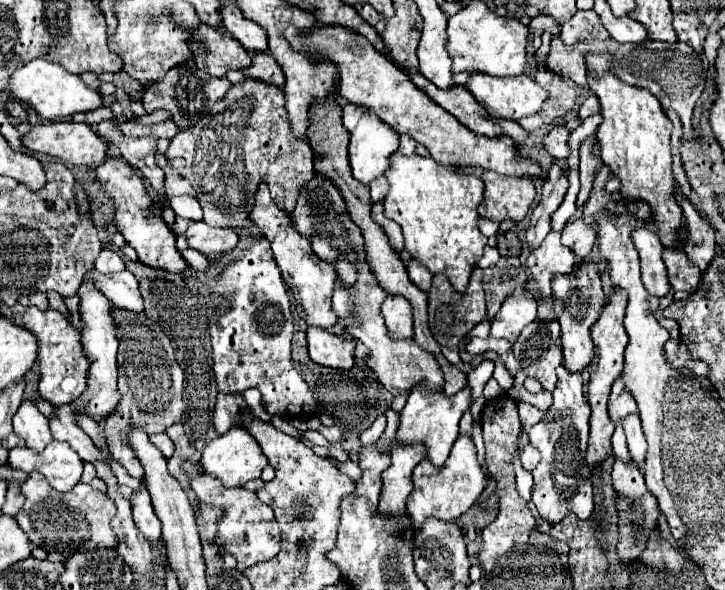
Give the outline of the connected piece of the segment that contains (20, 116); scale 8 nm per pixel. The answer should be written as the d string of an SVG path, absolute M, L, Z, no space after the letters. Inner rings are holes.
M9 100L9 102L7 102L7 114L9 114L11 118L19 120L19 122L27 122L27 112L25 112L23 104L17 102L17 100Z

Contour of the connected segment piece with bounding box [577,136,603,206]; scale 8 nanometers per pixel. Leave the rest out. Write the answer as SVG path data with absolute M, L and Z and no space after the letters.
M589 136L585 142L581 142L581 192L577 196L577 206L585 204L587 198L589 198L589 192L593 188L593 180L595 180L595 174L599 172L603 160L599 154L593 152L593 146L595 146L595 136Z

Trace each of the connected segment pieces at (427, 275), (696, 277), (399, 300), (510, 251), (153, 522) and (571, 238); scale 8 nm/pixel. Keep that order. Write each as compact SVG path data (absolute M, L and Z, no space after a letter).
M411 260L411 264L407 266L407 272L409 272L411 282L413 282L419 290L427 292L427 290L431 288L431 278L433 278L433 274L431 274L427 268L423 268L423 266L419 266L415 260Z
M665 248L663 262L667 266L667 274L673 290L691 290L691 293L698 289L705 292L709 290L709 287L702 283L702 273L699 272L699 268L689 264L681 248Z
M389 294L381 306L385 324L393 338L411 338L413 336L413 310L407 298L399 294Z
M513 230L499 232L495 238L497 238L497 250L501 252L501 256L519 256L521 254L521 242Z
M147 490L135 492L135 496L131 498L131 504L133 504L133 520L135 520L137 528L139 528L139 532L147 540L157 542L161 538L161 522L153 512L149 492Z
M583 220L569 222L561 232L561 242L569 246L579 258L585 258L597 242L597 228L595 224L587 224Z

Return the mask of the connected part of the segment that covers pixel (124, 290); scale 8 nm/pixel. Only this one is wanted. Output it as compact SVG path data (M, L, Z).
M97 270L85 274L85 278L93 280L97 284L97 288L121 310L129 310L129 312L145 312L143 310L143 296L137 288L137 280L135 276L125 270L121 274L99 274Z

